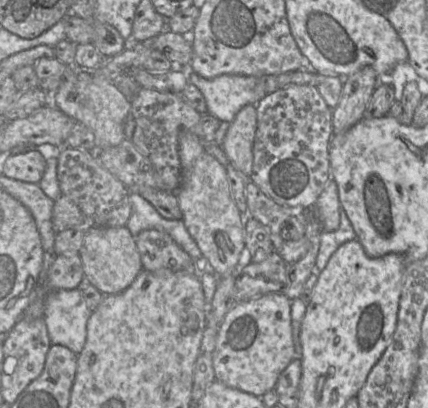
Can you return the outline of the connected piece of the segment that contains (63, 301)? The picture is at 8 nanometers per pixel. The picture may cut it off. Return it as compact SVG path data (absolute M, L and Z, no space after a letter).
M84 276L79 287L49 291L45 297L44 320L53 345L63 345L79 354L87 337L87 322L92 314L82 289L91 285Z

